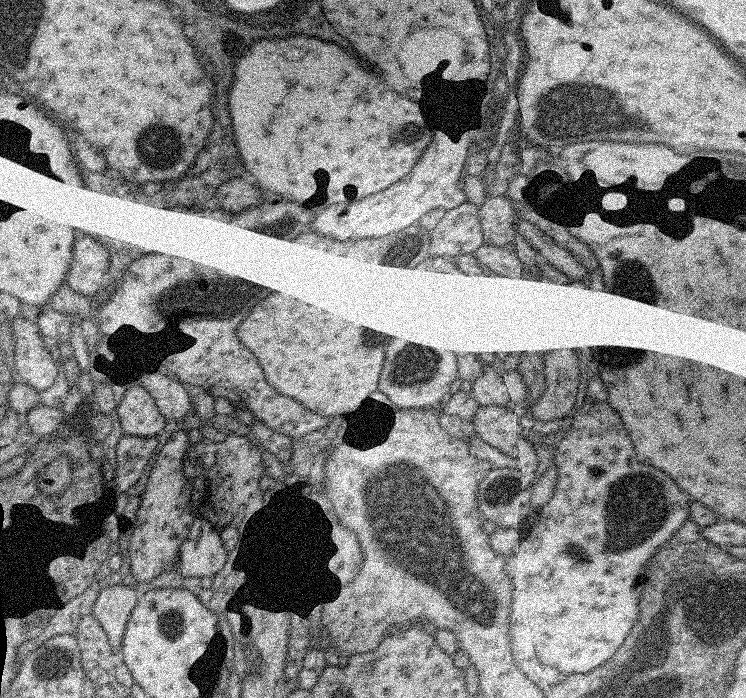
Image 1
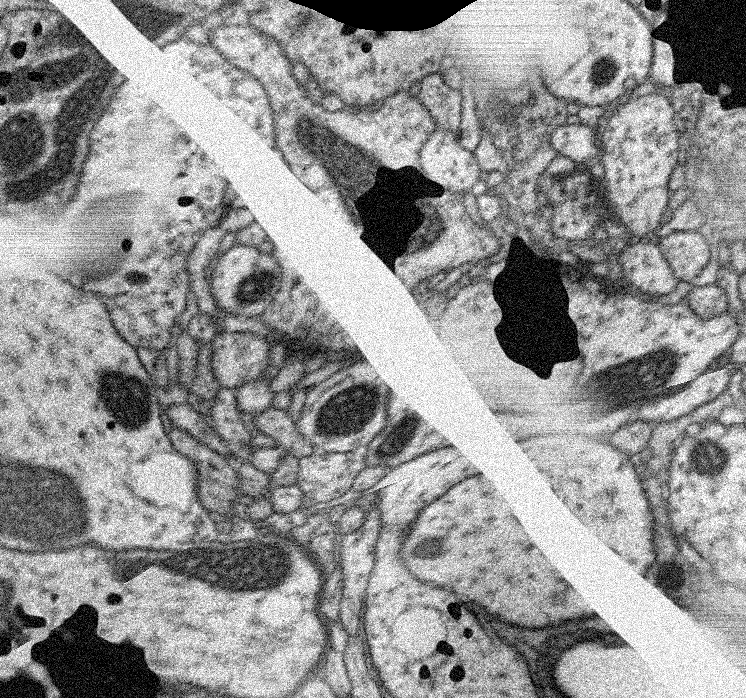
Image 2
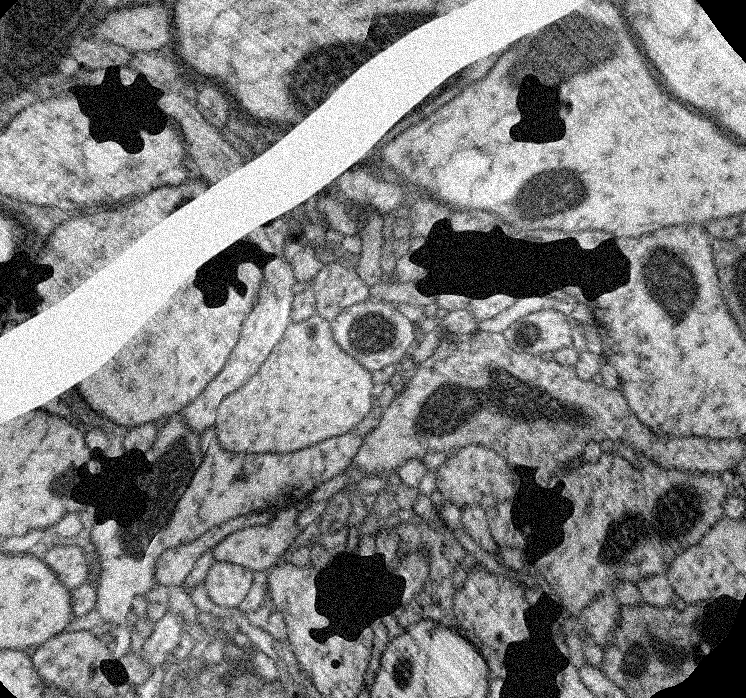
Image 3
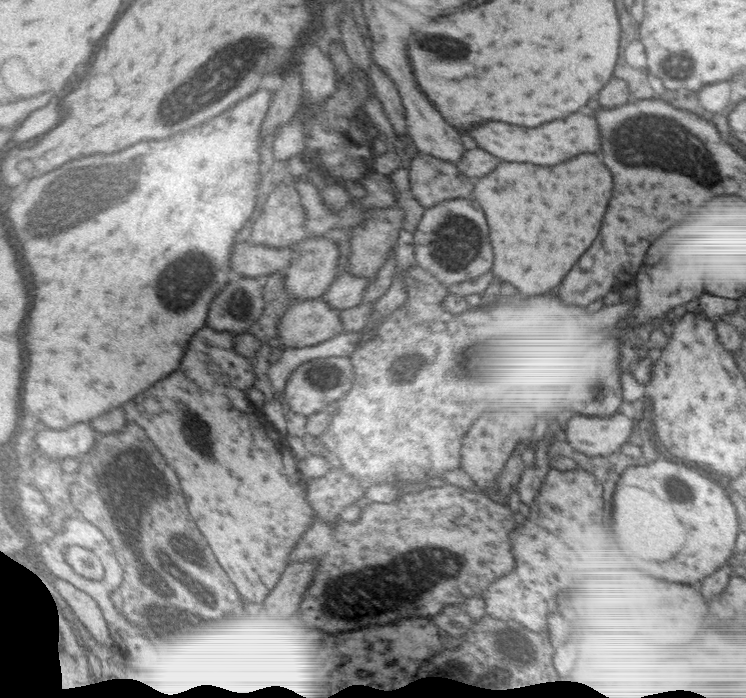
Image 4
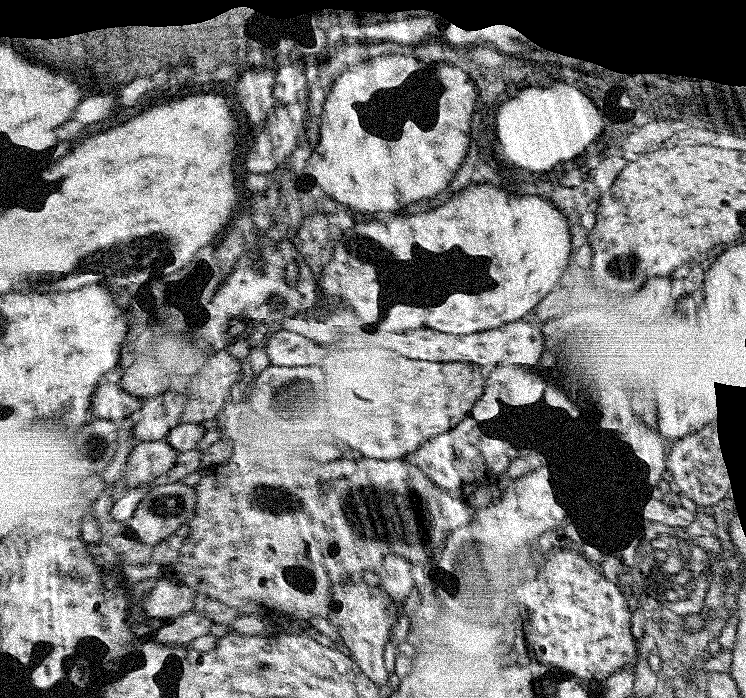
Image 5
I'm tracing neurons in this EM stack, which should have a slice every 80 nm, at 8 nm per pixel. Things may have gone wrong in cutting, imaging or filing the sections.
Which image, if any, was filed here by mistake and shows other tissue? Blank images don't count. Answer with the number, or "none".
none

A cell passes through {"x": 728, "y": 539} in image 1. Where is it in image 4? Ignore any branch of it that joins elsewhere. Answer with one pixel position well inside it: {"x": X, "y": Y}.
{"x": 63, "y": 444}

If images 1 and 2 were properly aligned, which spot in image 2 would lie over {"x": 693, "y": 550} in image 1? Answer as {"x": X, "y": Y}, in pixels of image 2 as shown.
{"x": 44, "y": 209}

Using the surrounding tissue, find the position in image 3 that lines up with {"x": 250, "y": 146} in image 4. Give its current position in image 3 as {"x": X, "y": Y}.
{"x": 432, "y": 163}

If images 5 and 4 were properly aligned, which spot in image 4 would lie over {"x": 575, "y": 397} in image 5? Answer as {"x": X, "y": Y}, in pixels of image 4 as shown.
{"x": 687, "y": 172}

